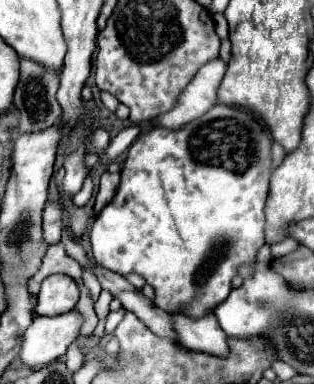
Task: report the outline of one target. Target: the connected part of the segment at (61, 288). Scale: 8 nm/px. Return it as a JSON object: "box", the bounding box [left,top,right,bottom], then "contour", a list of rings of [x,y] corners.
{"box":[36,274,80,316],"contour":[[[52,274],[44,278],[38,292],[36,314],[40,316],[60,316],[62,312],[74,310],[80,290],[76,282],[66,274]]]}

